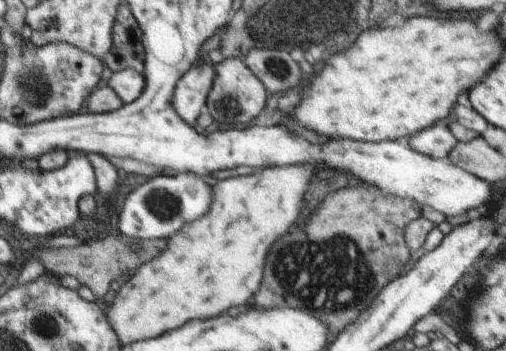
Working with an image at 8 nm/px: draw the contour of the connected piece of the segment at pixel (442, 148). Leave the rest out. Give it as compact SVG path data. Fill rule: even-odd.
M436 123L431 128L422 130L413 138L407 138L414 151L429 155L434 159L447 159L449 152L459 142L453 137L447 125Z

